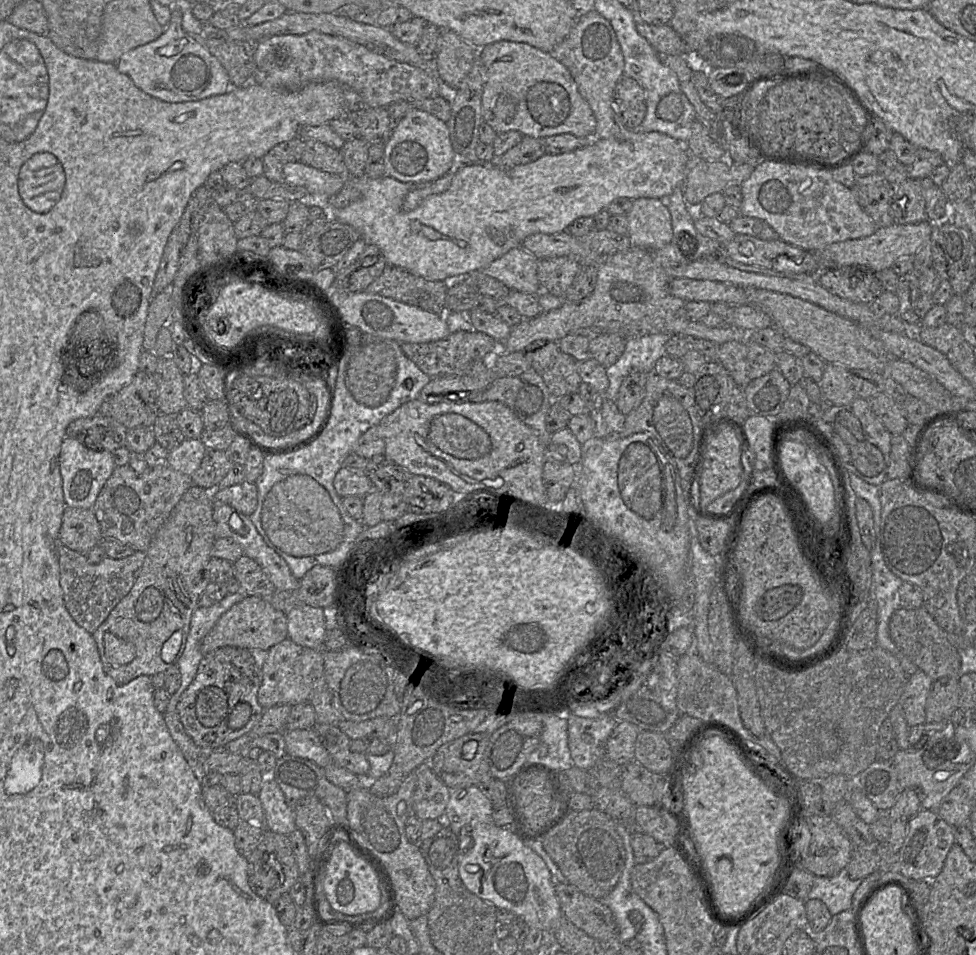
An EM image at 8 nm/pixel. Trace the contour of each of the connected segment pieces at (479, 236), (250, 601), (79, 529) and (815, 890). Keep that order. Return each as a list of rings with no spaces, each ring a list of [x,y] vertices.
[[[637,131],[635,139],[629,141],[594,138],[591,144],[585,147],[564,154],[546,154],[534,162],[517,165],[512,168],[502,167],[496,159],[493,161],[476,159],[470,162],[462,162],[457,158],[456,172],[452,178],[450,187],[440,194],[429,196],[419,207],[410,212],[404,212],[402,210],[403,200],[405,196],[418,185],[403,183],[386,175],[377,179],[369,178],[365,174],[363,177],[349,177],[346,174],[336,175],[315,169],[301,162],[284,163],[282,169],[283,181],[285,183],[306,188],[309,193],[309,201],[326,201],[326,207],[327,200],[339,192],[344,185],[355,186],[360,192],[360,198],[345,208],[329,209],[330,217],[341,223],[352,226],[360,233],[361,238],[363,238],[367,244],[377,246],[382,252],[388,266],[405,269],[411,274],[422,277],[426,280],[450,283],[460,280],[474,271],[484,270],[494,260],[498,259],[509,250],[520,247],[522,242],[532,234],[555,234],[568,231],[569,226],[576,219],[581,217],[594,217],[598,212],[606,209],[616,199],[627,198],[633,201],[638,198],[668,198],[678,186],[683,186],[687,170],[690,167],[690,159],[691,156],[688,153],[685,144],[666,134],[656,131],[646,133]]]
[[[246,596],[219,618],[212,630],[202,640],[200,650],[203,655],[226,646],[268,651],[286,638],[288,638],[286,614],[275,609],[268,598]]]
[[[66,506],[58,538],[59,544],[86,555],[103,536],[92,509]]]
[[[844,868],[832,877],[814,876],[808,899],[819,899],[828,908],[830,914],[836,915],[852,909],[852,898],[862,880],[852,880]]]

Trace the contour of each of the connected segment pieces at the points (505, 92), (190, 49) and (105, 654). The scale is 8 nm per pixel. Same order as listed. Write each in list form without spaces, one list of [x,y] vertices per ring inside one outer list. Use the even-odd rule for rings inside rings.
[[[499,41],[479,49],[486,69],[482,94],[483,120],[497,134],[517,131],[545,139],[559,134],[594,138],[596,118],[570,71],[550,53],[527,43]]]
[[[176,5],[172,7],[169,25],[158,39],[126,52],[115,64],[118,71],[129,76],[139,89],[164,102],[198,101],[225,94],[232,87],[230,77],[202,38],[184,31],[182,5]]]
[[[192,485],[154,536],[130,592],[92,634],[103,670],[117,684],[127,684],[141,675],[152,677],[170,668],[172,664],[162,660],[161,650],[176,631],[183,634],[184,650],[192,614],[210,582],[208,564],[215,542],[213,510],[212,493]]]

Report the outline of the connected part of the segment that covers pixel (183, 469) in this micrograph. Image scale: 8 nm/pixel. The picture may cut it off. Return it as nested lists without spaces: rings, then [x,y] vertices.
[[[184,439],[175,449],[168,452],[167,465],[185,475],[192,476],[200,467],[206,453],[200,439]]]

